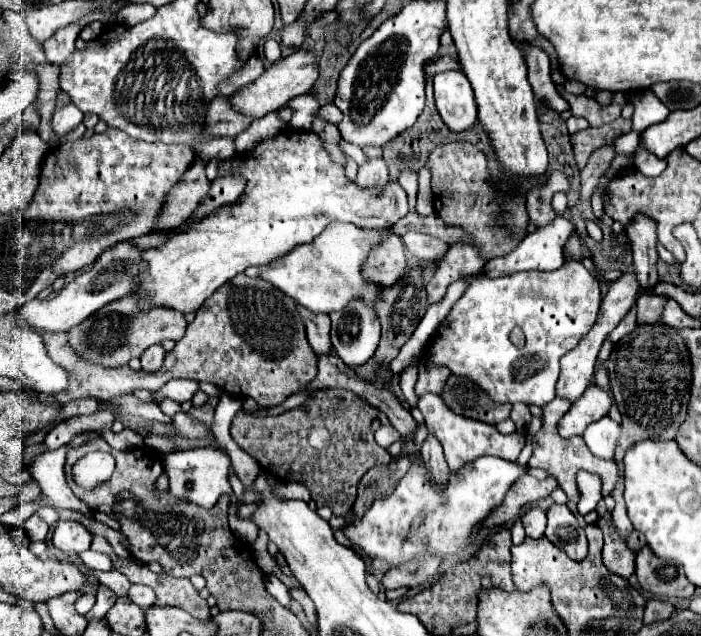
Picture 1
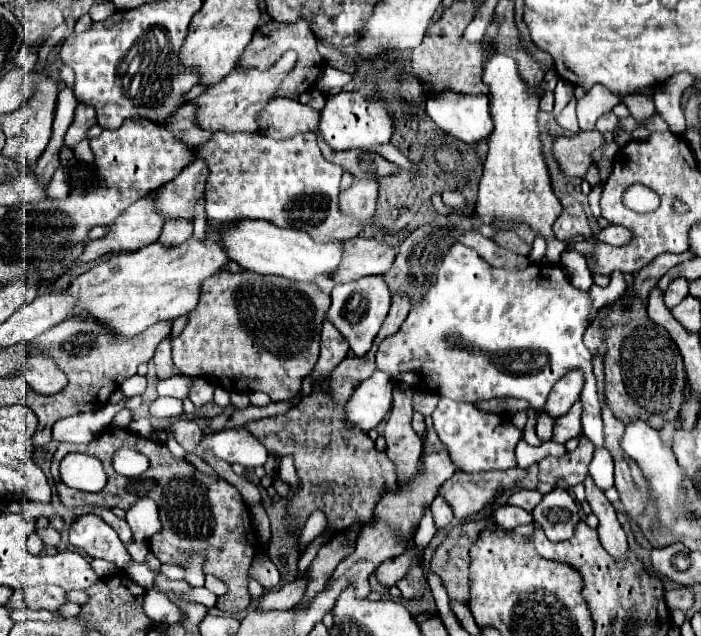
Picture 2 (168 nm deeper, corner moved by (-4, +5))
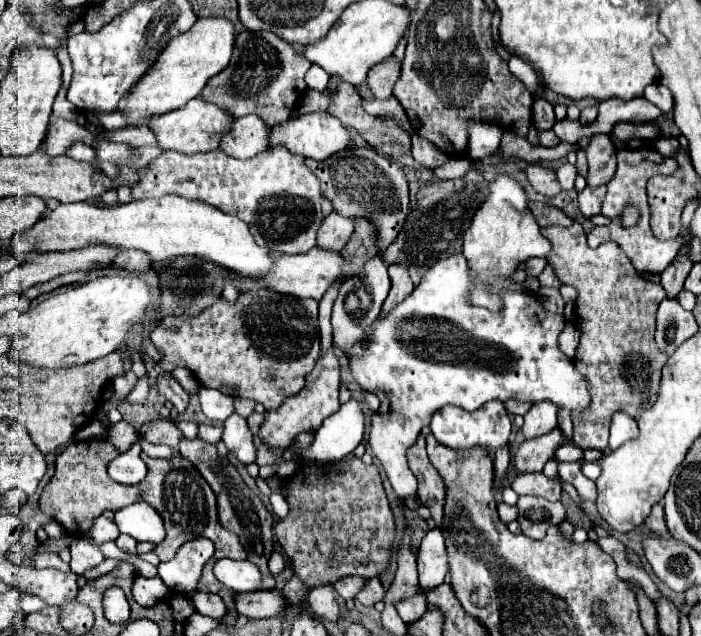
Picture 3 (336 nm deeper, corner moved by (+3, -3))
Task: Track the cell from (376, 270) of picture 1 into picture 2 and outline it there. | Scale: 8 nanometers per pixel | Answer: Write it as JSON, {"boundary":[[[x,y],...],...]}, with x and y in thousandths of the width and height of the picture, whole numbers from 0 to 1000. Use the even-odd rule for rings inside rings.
{"boundary":[[[504,373],[489,379],[489,414],[472,432],[481,445],[515,439],[521,432],[546,432],[563,407],[563,392],[532,373]]]}

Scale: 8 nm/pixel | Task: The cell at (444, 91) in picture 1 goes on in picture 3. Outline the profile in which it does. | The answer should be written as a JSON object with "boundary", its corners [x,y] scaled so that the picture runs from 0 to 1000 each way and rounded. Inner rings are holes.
{"boundary":[[[668,187],[665,190],[665,206],[668,206],[668,228],[665,228],[665,244],[670,250],[688,250],[699,247],[708,241],[713,228],[716,206],[713,200],[685,190],[685,187]]]}

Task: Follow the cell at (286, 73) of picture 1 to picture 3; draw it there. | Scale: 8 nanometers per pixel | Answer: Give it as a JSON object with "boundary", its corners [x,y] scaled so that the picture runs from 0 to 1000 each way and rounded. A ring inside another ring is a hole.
{"boundary":[[[280,153],[280,156],[271,156],[260,171],[248,171],[248,175],[240,175],[228,184],[220,184],[214,190],[214,197],[225,209],[228,231],[251,234],[260,241],[280,241],[280,237],[311,234],[317,215],[328,206],[334,190],[337,190],[337,184],[328,181],[325,175],[314,171],[308,162]]]}

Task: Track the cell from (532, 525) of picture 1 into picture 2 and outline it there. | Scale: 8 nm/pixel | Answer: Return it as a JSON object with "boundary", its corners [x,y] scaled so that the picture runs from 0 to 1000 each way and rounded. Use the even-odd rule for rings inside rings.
{"boundary":[[[749,769],[729,775],[726,785],[723,785],[726,794],[738,794],[738,797],[746,797],[752,803],[760,803],[760,797],[769,788],[772,788],[772,775],[766,775],[766,772],[749,772]]]}

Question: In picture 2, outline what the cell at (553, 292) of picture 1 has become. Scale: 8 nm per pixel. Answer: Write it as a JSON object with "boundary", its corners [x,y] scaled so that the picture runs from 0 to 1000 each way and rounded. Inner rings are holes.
{"boundary":[[[649,382],[632,407],[621,448],[598,476],[586,483],[575,514],[563,527],[544,536],[538,552],[538,580],[561,590],[561,596],[566,596],[566,590],[592,586],[606,612],[621,615],[629,624],[643,624],[646,631],[678,634],[703,624],[740,624],[755,631],[760,643],[772,643],[777,637],[777,605],[792,605],[809,583],[832,583],[835,602],[829,615],[829,671],[837,690],[857,703],[860,662],[852,596],[846,590],[843,555],[832,539],[840,489],[840,461],[817,451],[800,423],[766,417],[755,417],[746,426],[706,423],[689,410],[678,392]]]}

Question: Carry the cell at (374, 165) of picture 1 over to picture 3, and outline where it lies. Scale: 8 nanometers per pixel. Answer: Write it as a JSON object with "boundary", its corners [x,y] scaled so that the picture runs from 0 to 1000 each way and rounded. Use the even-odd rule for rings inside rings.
{"boundary":[[[474,332],[454,366],[454,385],[456,388],[468,388],[468,392],[491,392],[494,382],[499,379],[502,366],[508,357],[508,344],[505,341],[491,341],[482,332]]]}

